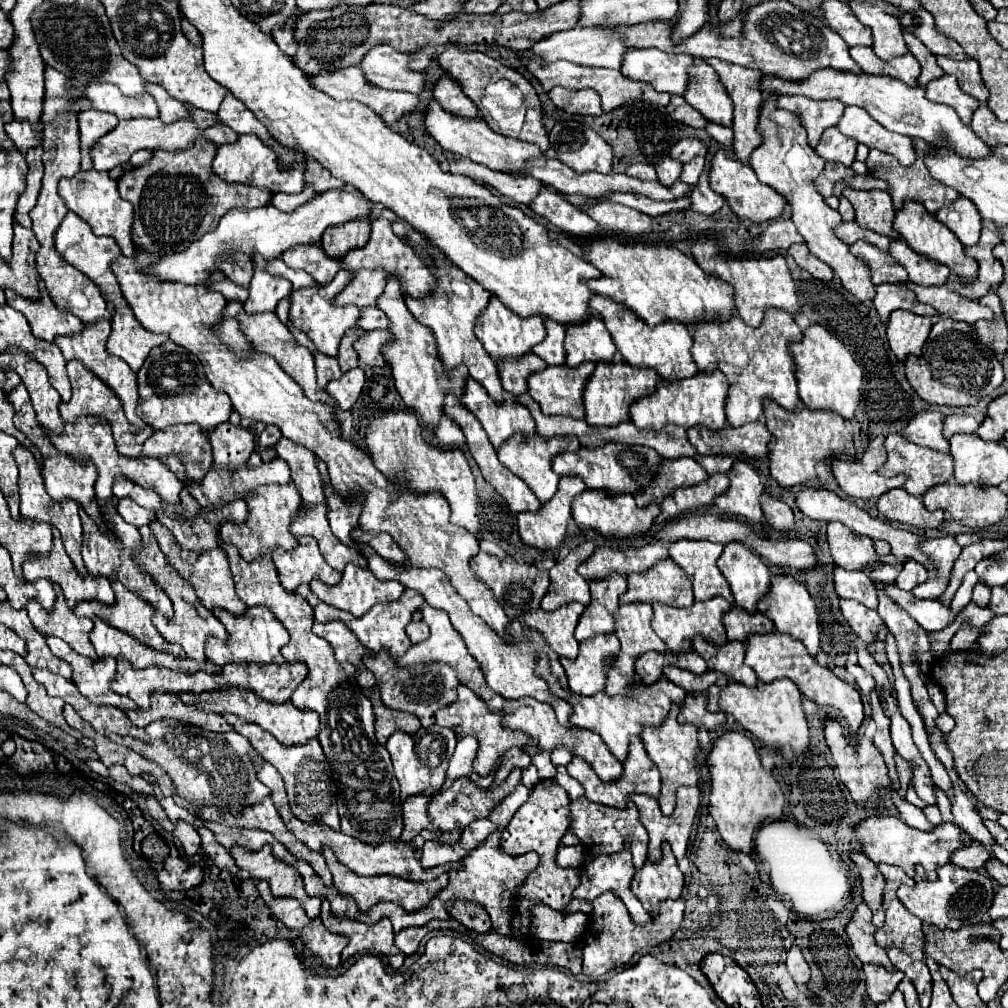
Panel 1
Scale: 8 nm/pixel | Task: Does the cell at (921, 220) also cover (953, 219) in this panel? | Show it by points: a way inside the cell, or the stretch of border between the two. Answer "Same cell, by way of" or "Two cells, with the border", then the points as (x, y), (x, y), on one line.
Two cells, with the border (935, 216), (965, 246)

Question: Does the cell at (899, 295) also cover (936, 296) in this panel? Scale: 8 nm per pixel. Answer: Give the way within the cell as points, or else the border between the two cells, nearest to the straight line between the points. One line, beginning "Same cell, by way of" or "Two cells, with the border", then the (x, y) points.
Two cells, with the border (905, 284), (918, 298), (918, 301), (931, 305), (936, 309), (938, 312), (936, 319)

